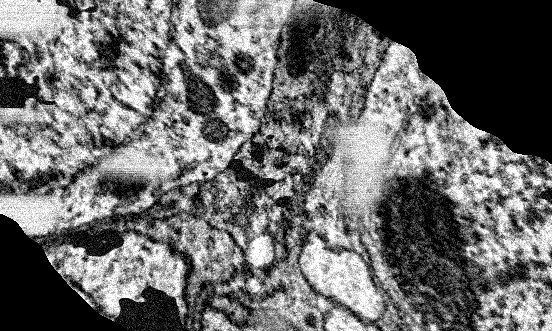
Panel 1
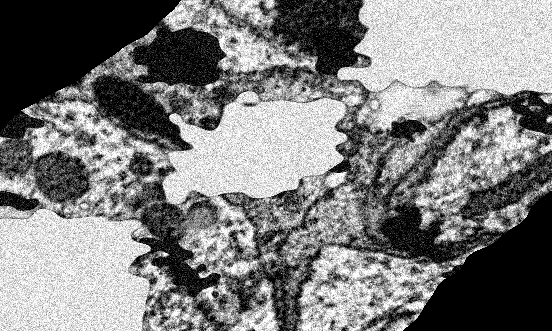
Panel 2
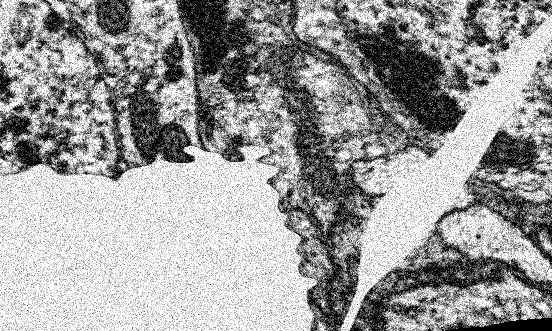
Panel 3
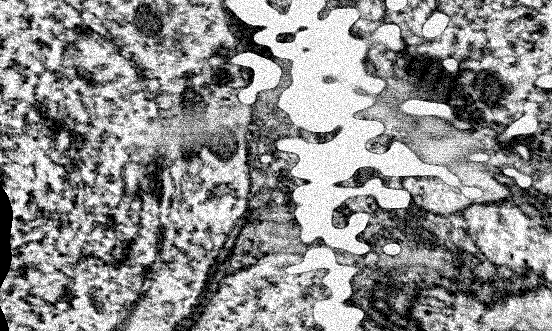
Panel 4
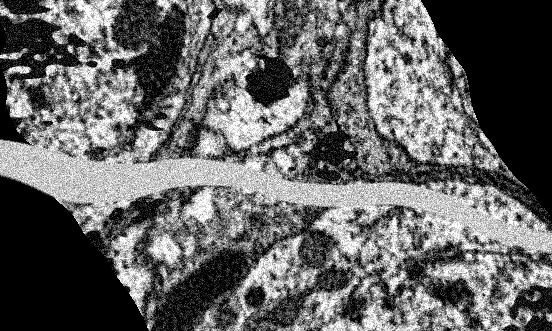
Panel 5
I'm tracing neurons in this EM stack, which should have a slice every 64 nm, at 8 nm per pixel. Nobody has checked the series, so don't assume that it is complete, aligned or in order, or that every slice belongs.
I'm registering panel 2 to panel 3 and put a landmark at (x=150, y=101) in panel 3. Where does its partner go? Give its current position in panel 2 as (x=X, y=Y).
(x=161, y=205)

